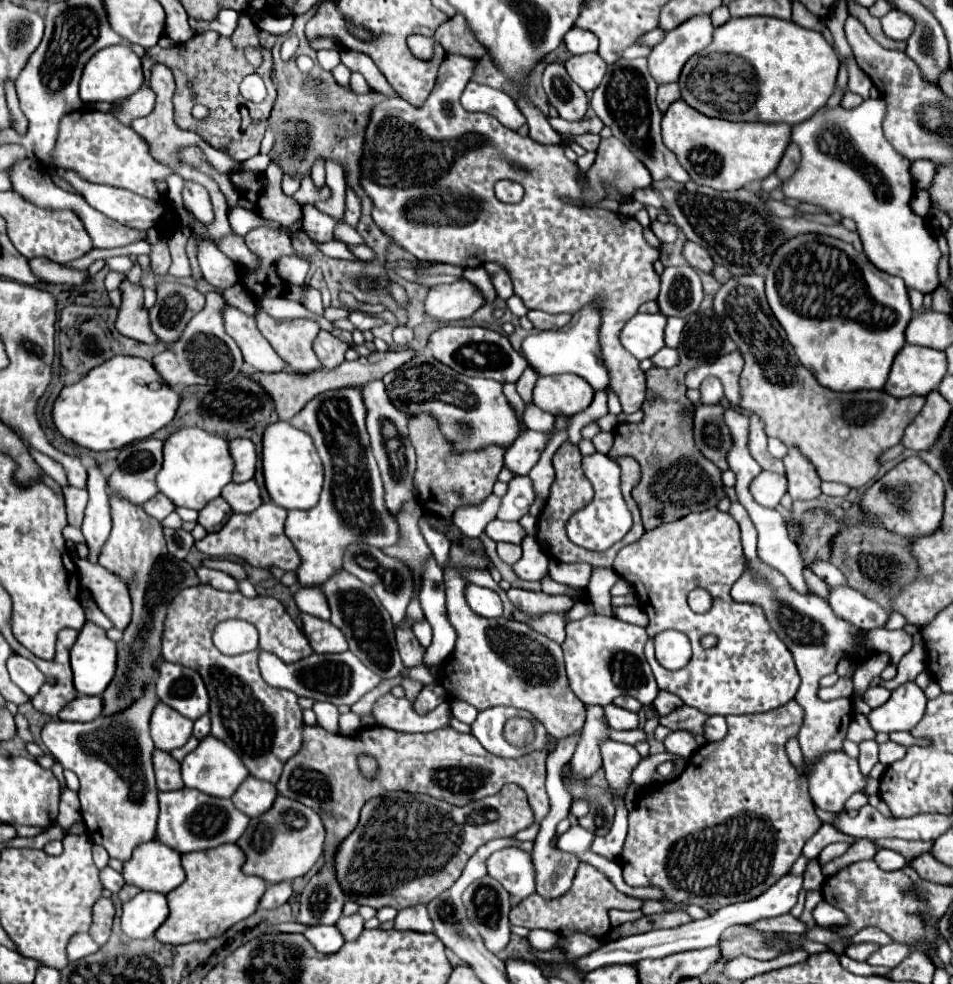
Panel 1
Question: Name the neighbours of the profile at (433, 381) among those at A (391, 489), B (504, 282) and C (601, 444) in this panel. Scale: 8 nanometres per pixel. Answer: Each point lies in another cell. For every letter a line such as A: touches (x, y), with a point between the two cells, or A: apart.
A: touches (390, 399)
B: apart
C: apart

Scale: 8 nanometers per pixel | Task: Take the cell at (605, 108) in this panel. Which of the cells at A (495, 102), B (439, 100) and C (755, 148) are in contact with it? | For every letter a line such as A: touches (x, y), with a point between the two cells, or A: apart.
A: apart
B: touches (635, 155)
C: touches (671, 150)

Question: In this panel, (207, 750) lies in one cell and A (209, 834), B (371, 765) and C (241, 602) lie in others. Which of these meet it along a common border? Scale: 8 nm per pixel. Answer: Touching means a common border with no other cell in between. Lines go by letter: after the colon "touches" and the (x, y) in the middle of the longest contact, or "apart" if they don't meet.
A: touches (206, 793)
B: apart
C: touches (234, 751)

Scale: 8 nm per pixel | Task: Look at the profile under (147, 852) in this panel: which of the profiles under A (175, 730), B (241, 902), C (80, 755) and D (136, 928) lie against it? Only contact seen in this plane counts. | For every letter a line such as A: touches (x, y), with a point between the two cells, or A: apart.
A: apart
B: touches (184, 872)
C: touches (136, 847)
D: touches (154, 890)

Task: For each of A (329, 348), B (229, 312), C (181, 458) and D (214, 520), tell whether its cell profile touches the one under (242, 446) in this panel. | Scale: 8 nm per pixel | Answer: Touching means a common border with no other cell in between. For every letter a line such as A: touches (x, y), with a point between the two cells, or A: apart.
A: apart
B: apart
C: touches (232, 458)
D: apart

